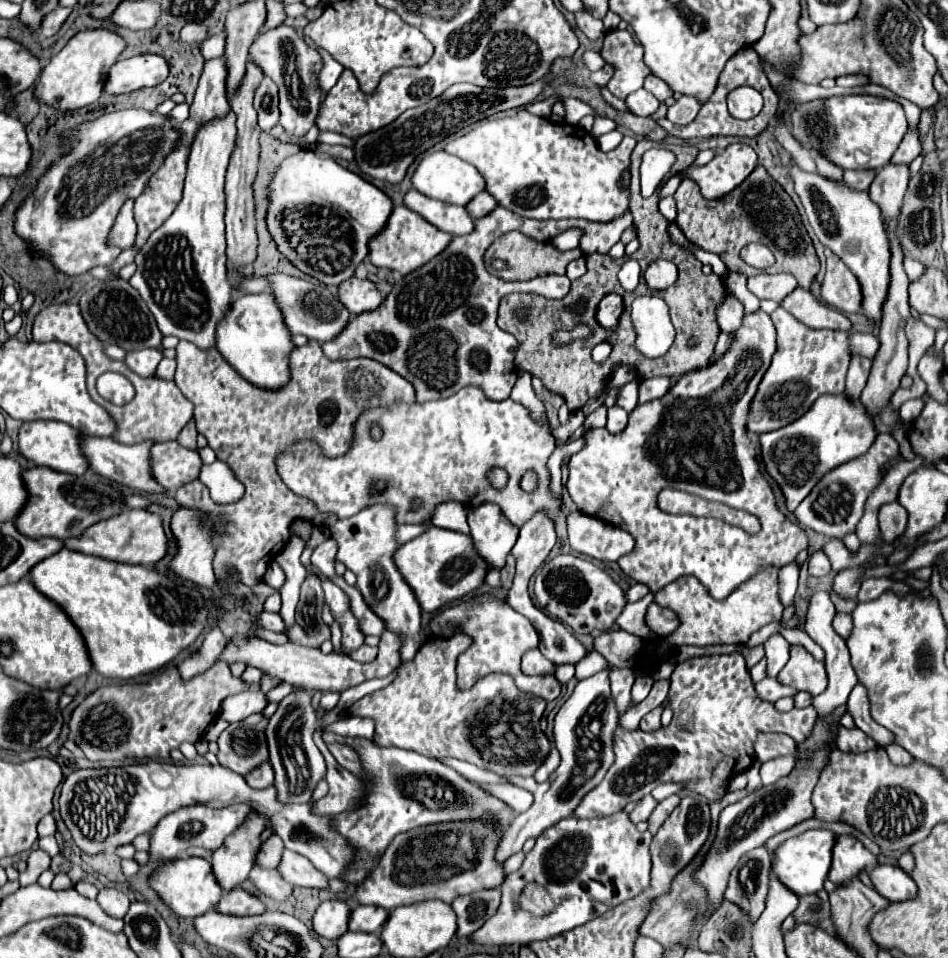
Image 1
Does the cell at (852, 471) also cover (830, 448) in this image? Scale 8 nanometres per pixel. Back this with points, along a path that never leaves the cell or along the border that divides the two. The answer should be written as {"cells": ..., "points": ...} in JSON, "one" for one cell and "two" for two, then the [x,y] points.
{"cells":"two","points":[[793,513],[796,507],[816,486],[816,483],[821,481],[828,471],[866,453],[879,434]]}

